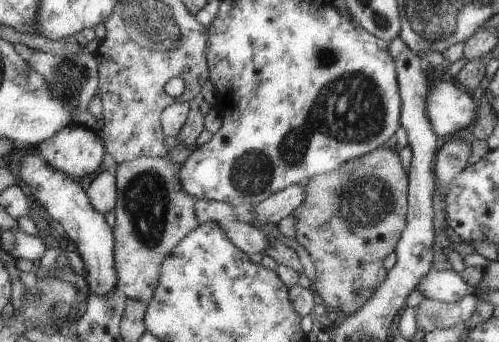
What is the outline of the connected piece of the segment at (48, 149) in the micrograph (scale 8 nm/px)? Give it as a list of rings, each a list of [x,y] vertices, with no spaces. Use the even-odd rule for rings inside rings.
[[[75,123],[64,126],[37,148],[50,166],[74,179],[94,173],[107,154],[97,131]]]

